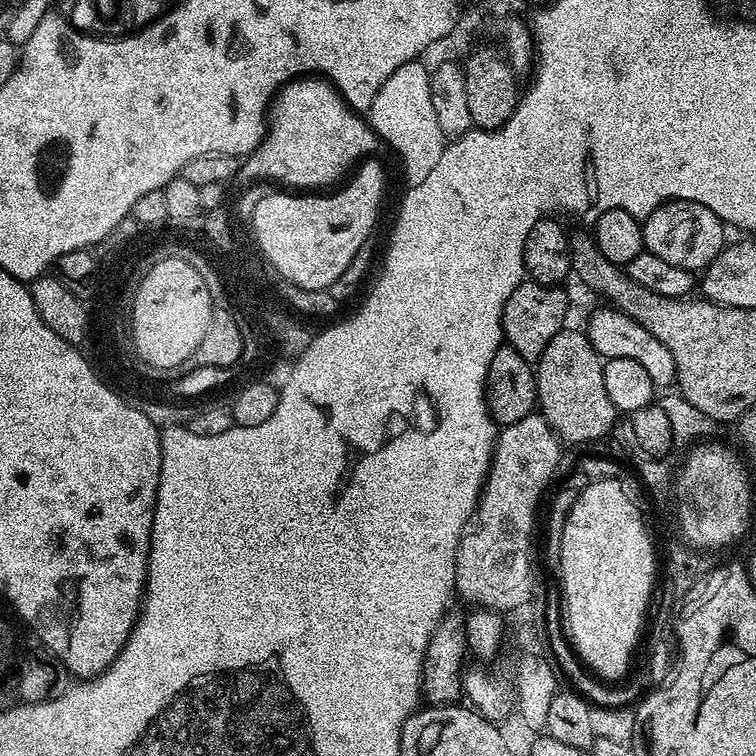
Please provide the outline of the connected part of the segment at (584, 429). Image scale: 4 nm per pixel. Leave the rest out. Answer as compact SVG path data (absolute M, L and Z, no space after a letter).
M571 326L560 329L554 338L542 350L540 359L535 361L534 371L536 374L536 398L538 401L539 415L552 427L556 433L557 440L568 444L592 444L600 440L616 424L618 413L616 407L610 402L606 395L606 386L602 382L602 370L604 369L602 357L592 349L592 343L588 341L587 335Z

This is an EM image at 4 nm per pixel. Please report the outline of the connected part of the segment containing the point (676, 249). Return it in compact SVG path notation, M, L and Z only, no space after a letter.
M665 200L642 221L642 227L646 251L662 258L662 262L670 262L670 266L689 270L707 269L712 259L726 247L724 221L714 214L714 210L698 202Z

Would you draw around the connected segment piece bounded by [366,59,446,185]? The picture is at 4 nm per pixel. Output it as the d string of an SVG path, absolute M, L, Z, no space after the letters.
M414 59L406 62L406 66L398 66L398 70L382 82L382 90L374 94L372 107L366 113L372 131L400 155L409 185L422 182L422 178L434 170L446 147L442 126L438 126L438 118L434 114L430 68L420 63L424 62Z

